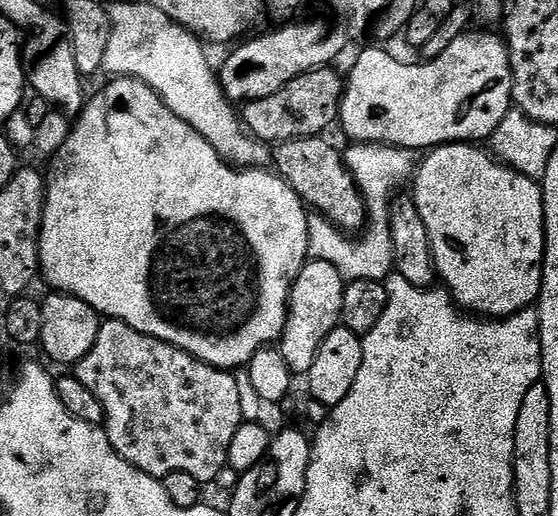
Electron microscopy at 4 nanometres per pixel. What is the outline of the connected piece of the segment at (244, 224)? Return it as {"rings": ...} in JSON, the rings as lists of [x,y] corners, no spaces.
{"rings":[[[123,76],[113,77],[109,82],[112,83],[109,86],[102,87],[93,98],[91,95],[85,101],[83,110],[75,115],[74,121],[71,123],[62,148],[58,148],[58,152],[51,155],[49,162],[52,163],[49,164],[48,170],[46,169],[46,200],[44,201],[44,215],[42,216],[42,224],[40,225],[40,274],[42,278],[45,278],[52,285],[51,289],[53,291],[62,294],[72,294],[78,300],[86,300],[86,304],[90,304],[90,308],[94,308],[96,313],[105,319],[130,324],[130,328],[134,328],[146,336],[154,336],[166,344],[174,344],[178,348],[182,348],[182,352],[186,352],[190,356],[194,356],[214,368],[235,371],[237,368],[247,367],[249,360],[258,351],[271,347],[279,339],[280,335],[284,333],[284,325],[288,319],[288,297],[292,291],[292,281],[295,280],[304,263],[309,261],[310,258],[308,252],[308,214],[306,207],[300,201],[300,197],[284,183],[283,178],[271,169],[233,168],[229,166],[228,163],[218,156],[218,152],[214,152],[214,148],[210,144],[206,144],[206,140],[202,140],[202,136],[198,136],[198,132],[194,132],[194,128],[190,128],[190,124],[186,124],[186,120],[178,120],[178,116],[174,116],[174,112],[170,112],[170,108],[166,108],[164,101],[145,82],[140,82],[137,78],[126,78]]]}

